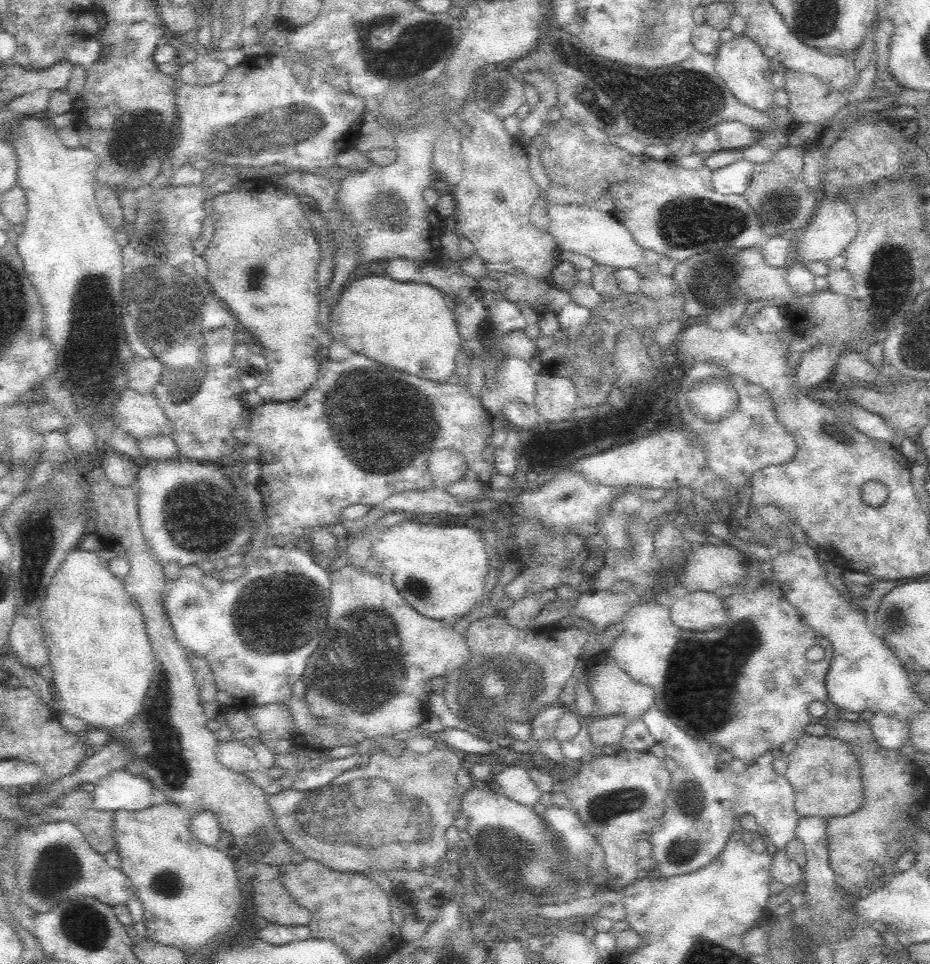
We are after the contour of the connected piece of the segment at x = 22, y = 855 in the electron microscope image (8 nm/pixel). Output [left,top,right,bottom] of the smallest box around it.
[10,822,136,912]

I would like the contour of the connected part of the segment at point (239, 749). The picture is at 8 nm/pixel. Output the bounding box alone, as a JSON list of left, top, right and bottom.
[216,740,262,774]

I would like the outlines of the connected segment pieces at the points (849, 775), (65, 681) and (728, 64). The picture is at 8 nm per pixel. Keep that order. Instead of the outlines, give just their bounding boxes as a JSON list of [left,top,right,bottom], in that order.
[[784,734,864,820],[38,550,156,734],[714,34,776,112]]

